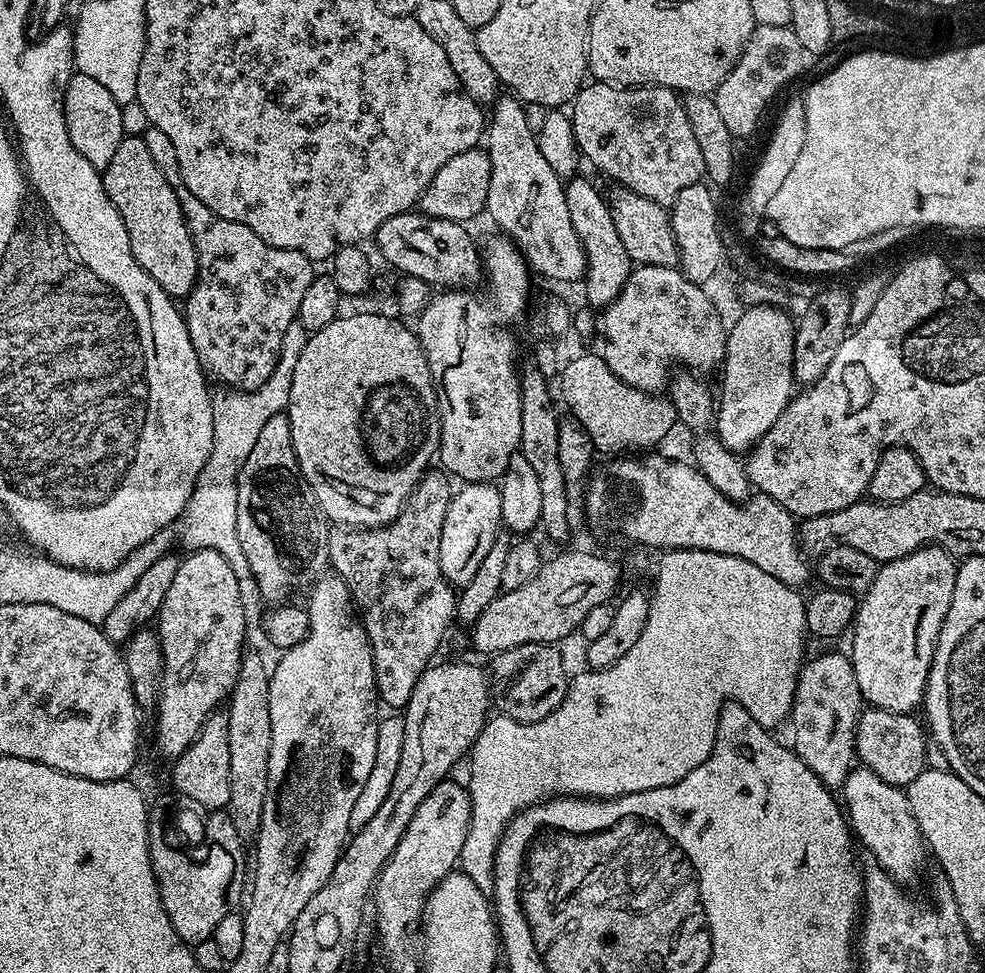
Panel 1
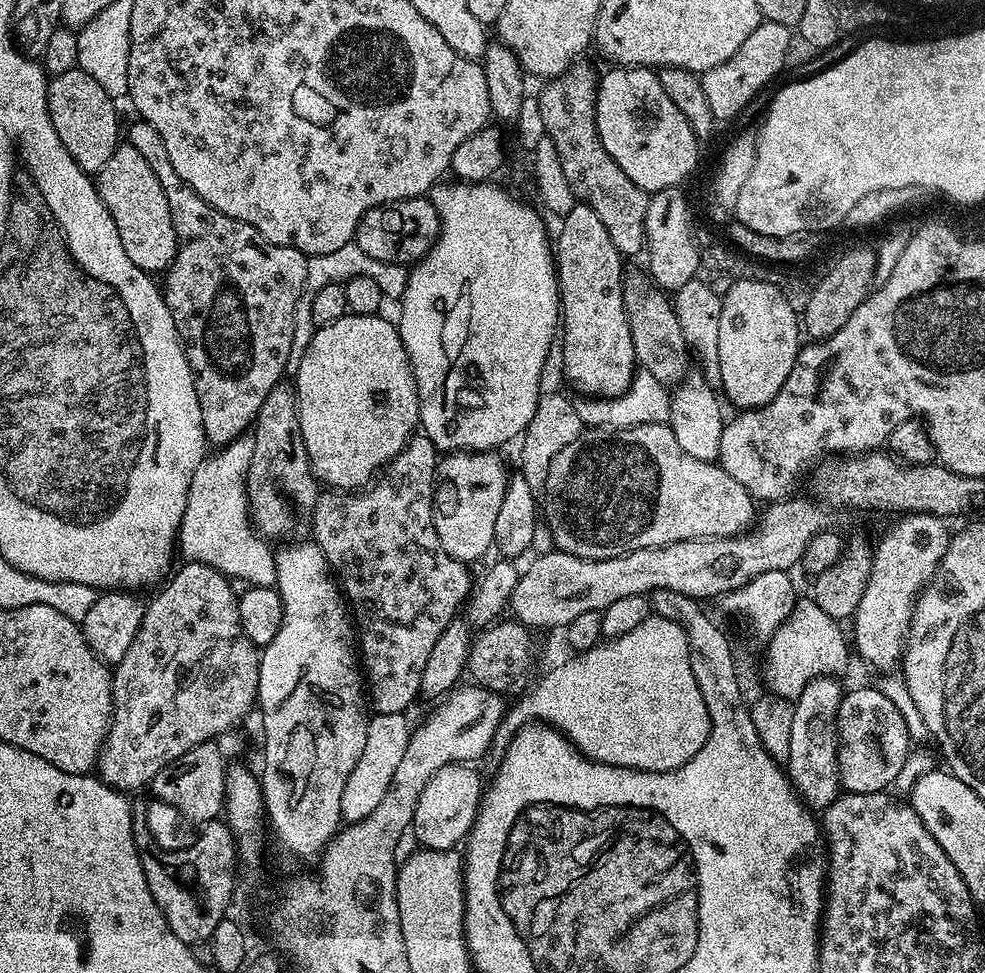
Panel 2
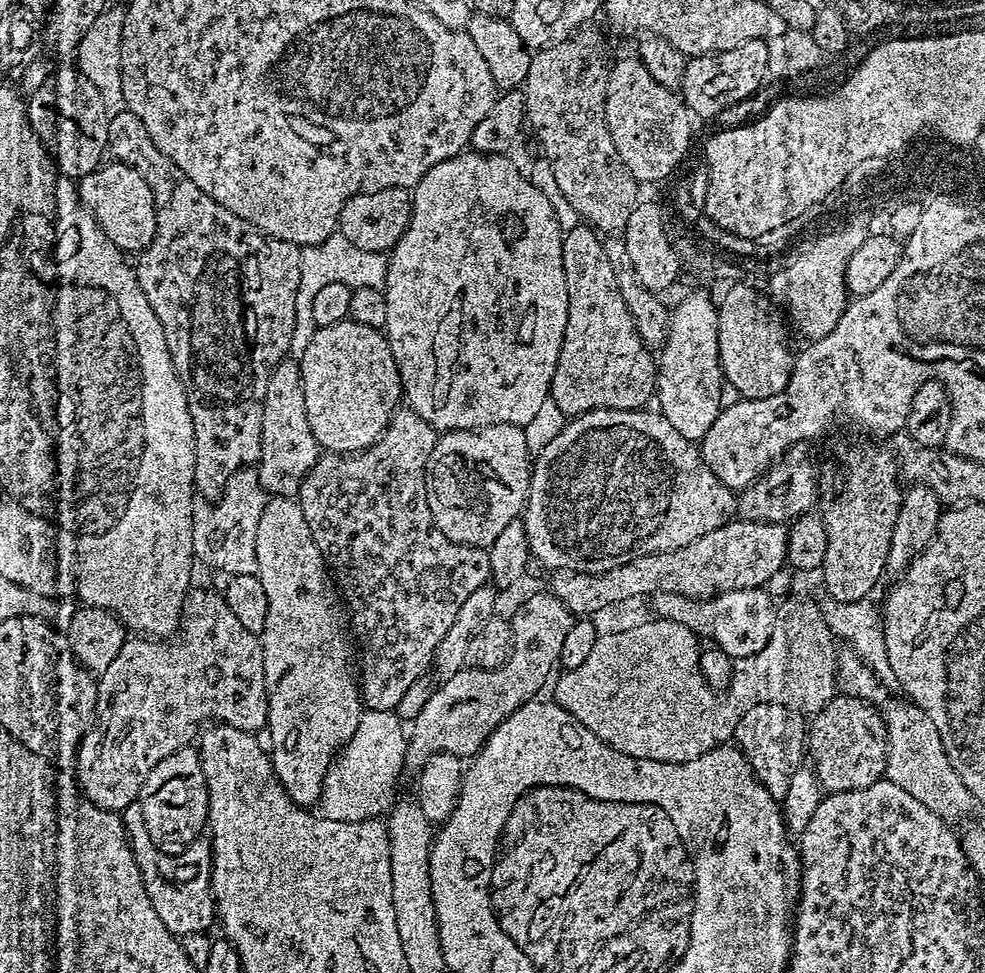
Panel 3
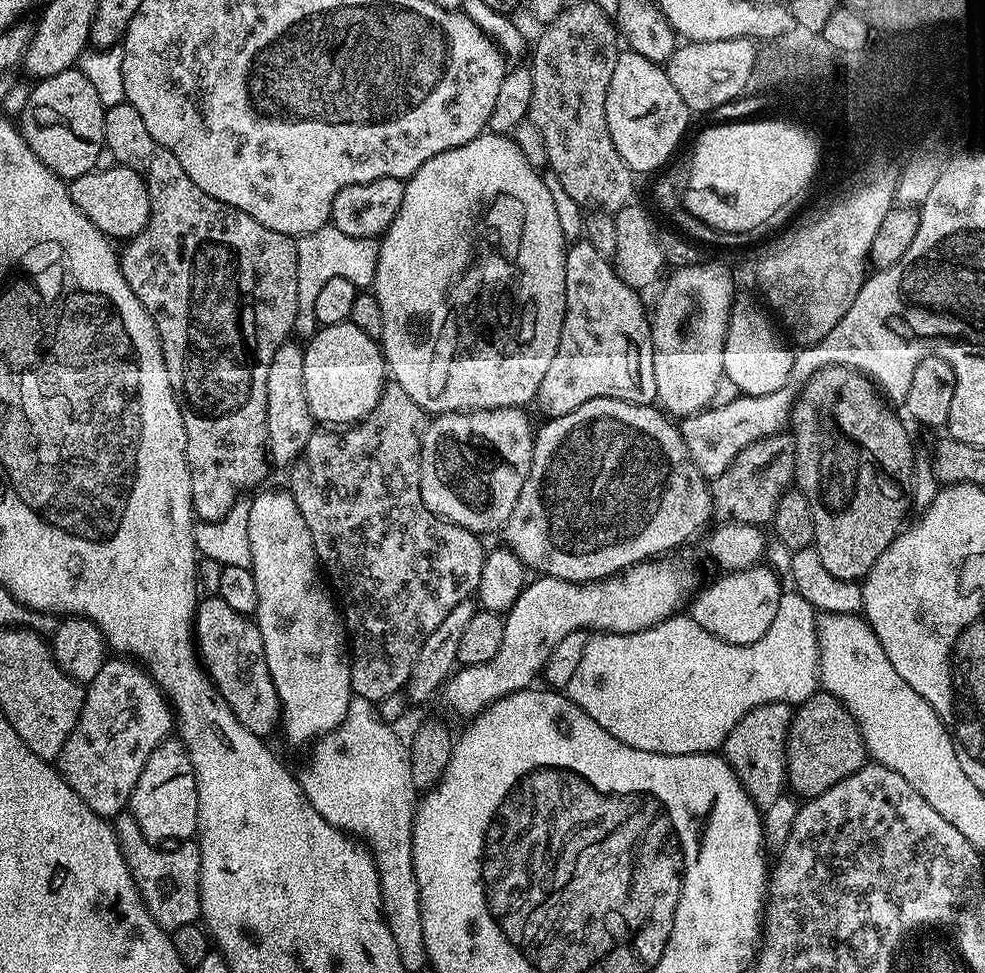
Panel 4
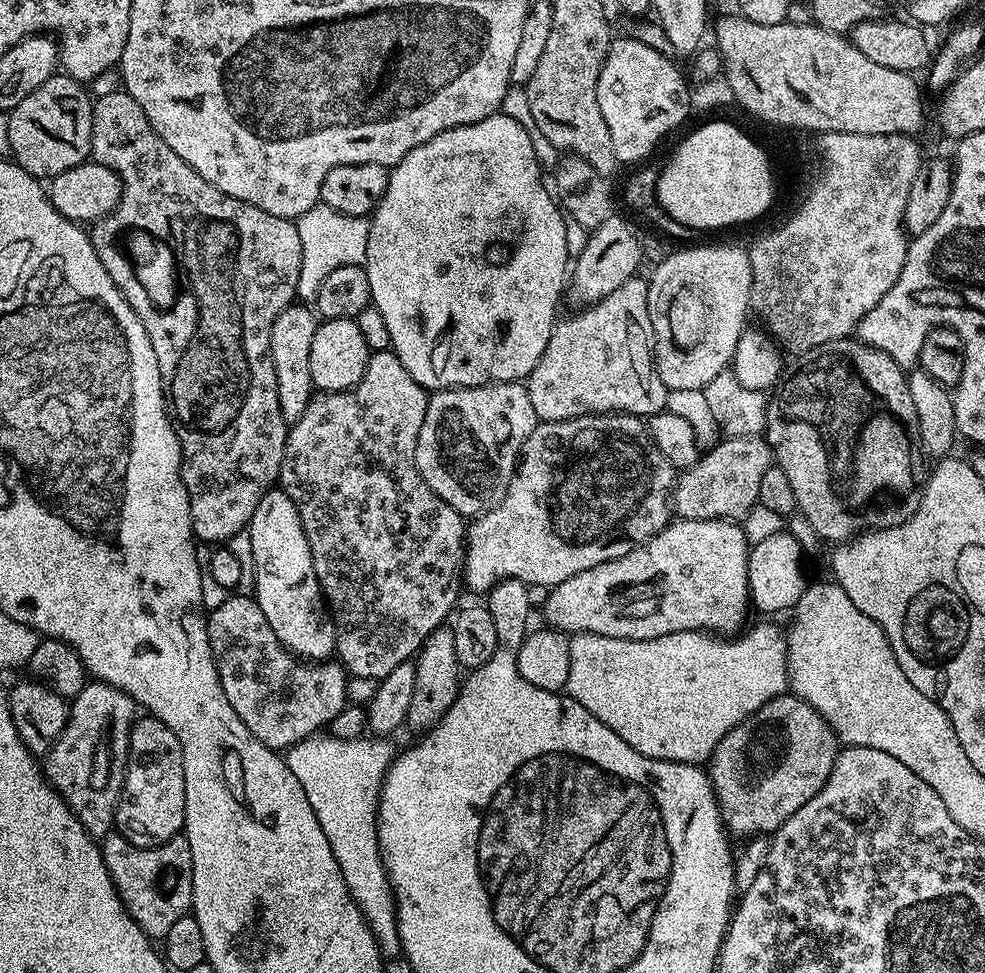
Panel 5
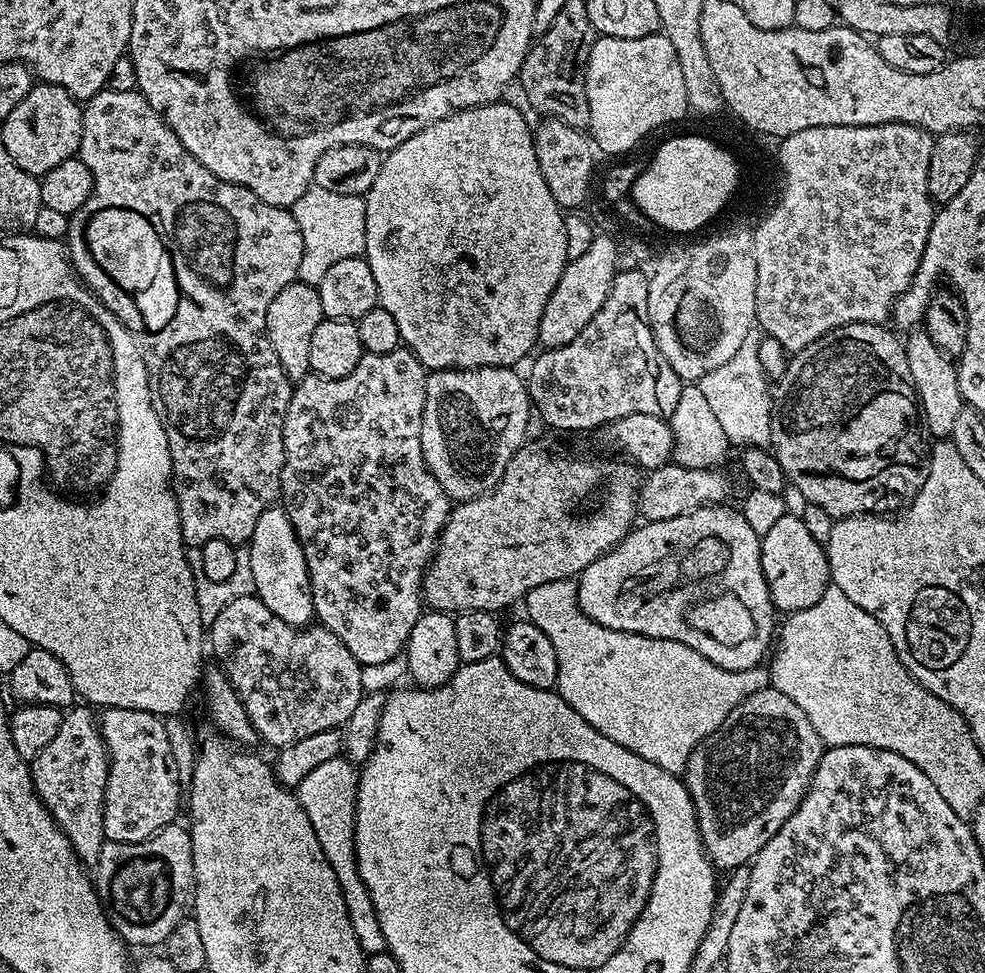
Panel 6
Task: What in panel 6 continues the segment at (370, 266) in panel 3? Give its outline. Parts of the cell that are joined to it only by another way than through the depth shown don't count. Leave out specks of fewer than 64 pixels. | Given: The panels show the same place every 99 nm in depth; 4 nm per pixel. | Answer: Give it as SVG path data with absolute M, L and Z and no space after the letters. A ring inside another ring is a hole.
M310 186L306 194L302 194L302 198L298 198L298 202L292 204L290 211L298 222L298 230L302 230L304 257L299 279L303 283L319 286L322 278L326 278L326 270L330 270L334 262L342 262L342 258L364 256L366 246L364 196L334 194L334 190Z

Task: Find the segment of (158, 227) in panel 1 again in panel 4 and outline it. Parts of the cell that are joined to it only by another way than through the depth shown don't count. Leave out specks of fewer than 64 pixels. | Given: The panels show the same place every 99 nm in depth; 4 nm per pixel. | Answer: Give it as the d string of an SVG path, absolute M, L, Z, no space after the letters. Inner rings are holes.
M111 166L112 168L97 167L91 172L74 178L68 184L68 194L74 206L98 226L105 236L123 238L133 236L147 224L148 217L148 191L134 170L123 166Z

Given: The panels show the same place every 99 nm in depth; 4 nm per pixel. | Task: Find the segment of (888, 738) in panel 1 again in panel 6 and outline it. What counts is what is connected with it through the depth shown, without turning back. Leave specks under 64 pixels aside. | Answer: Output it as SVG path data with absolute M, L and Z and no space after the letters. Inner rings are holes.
M766 687L750 694L698 746L694 746L685 763L682 779L696 812L696 829L704 853L717 869L744 868L755 860L762 846L792 816L801 797L808 789L808 781L816 763L824 756L825 744L818 738L810 718L793 700L774 687Z

